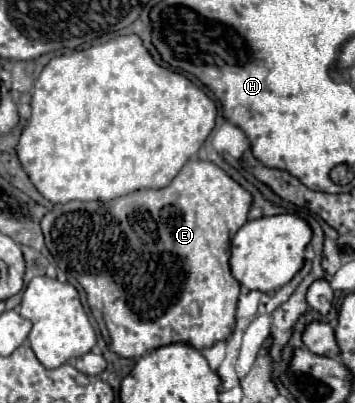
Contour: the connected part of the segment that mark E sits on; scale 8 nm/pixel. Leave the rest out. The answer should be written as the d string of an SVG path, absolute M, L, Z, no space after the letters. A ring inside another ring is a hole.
M192 158L176 174L176 178L170 182L170 186L166 186L162 190L138 190L138 192L132 192L128 196L122 196L122 198L116 198L110 202L68 202L68 204L60 204L60 206L54 206L50 212L44 214L40 226L42 226L50 254L52 256L56 254L58 258L66 258L70 274L86 290L92 316L96 318L98 328L100 328L102 338L106 340L108 348L122 358L134 360L134 358L144 356L144 352L152 352L160 346L182 342L182 344L190 344L196 350L204 350L204 348L210 348L216 342L226 340L230 336L232 326L236 322L234 314L236 314L236 302L238 302L238 294L240 294L240 284L232 278L230 264L228 264L228 260L230 260L230 232L236 232L246 222L250 204L252 204L252 196L240 184L236 184L222 168L218 168L212 162L202 162L198 158Z

